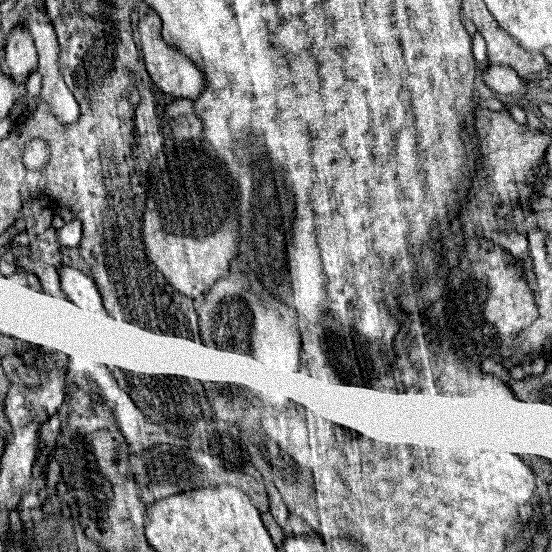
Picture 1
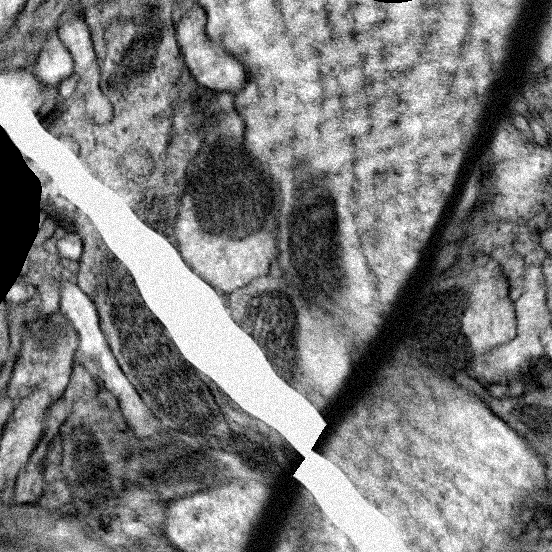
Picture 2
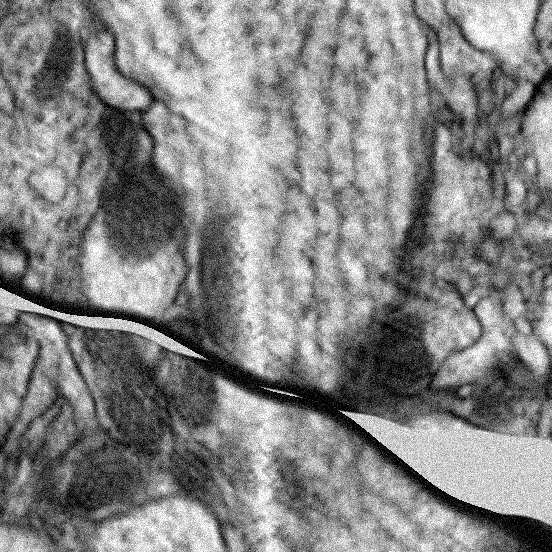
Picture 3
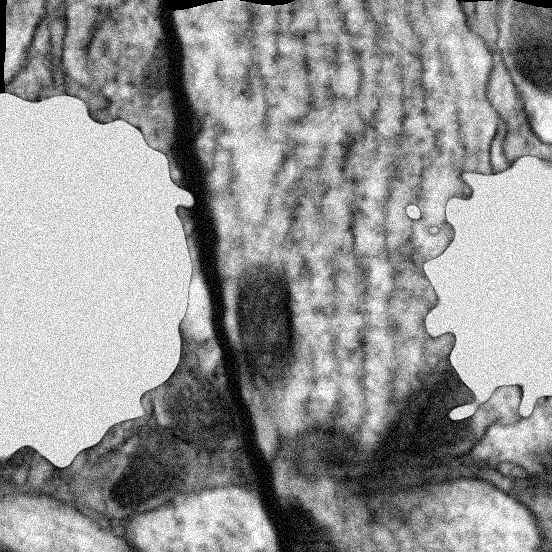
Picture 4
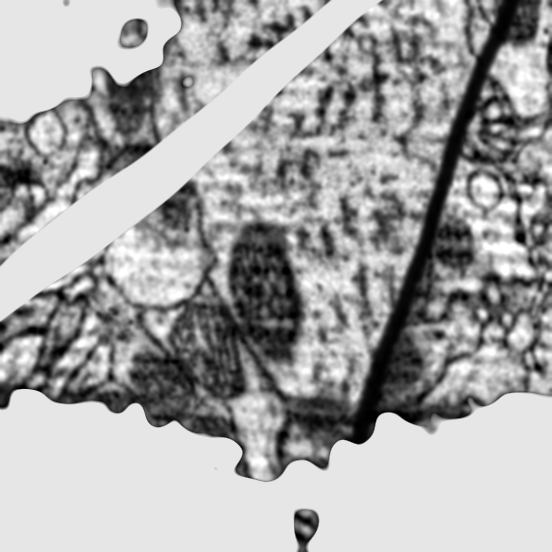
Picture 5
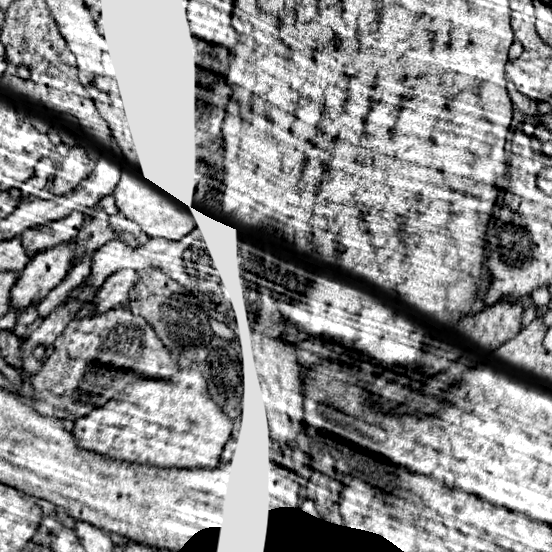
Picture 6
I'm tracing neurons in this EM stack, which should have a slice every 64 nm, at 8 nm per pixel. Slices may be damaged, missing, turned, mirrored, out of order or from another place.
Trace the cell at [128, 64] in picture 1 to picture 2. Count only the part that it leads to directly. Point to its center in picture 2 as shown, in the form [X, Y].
[140, 60]

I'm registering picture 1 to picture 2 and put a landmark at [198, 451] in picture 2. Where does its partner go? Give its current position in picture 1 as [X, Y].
[179, 454]

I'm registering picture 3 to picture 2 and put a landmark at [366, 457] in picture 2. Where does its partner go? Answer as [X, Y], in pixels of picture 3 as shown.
[343, 474]

